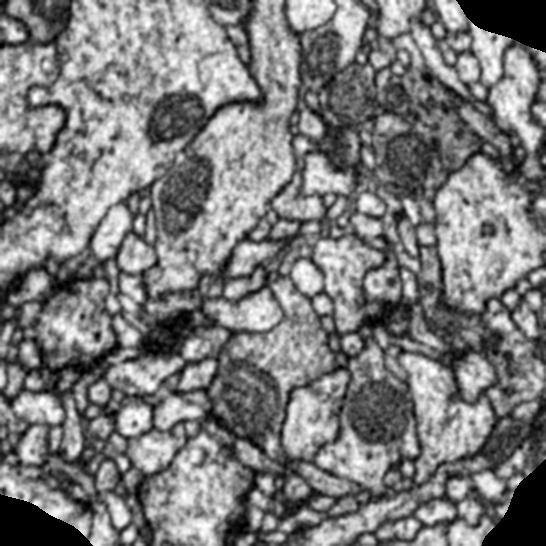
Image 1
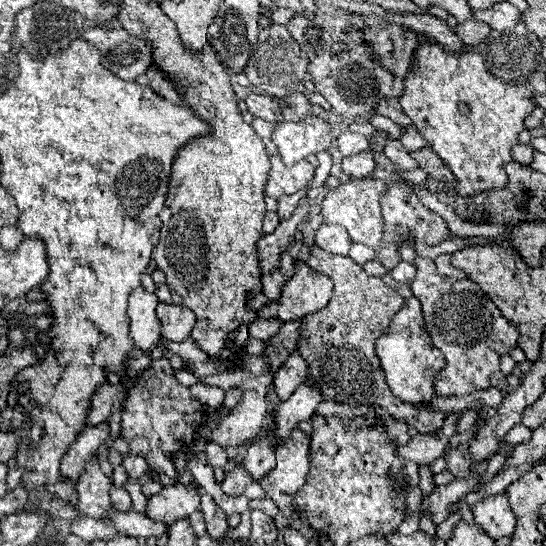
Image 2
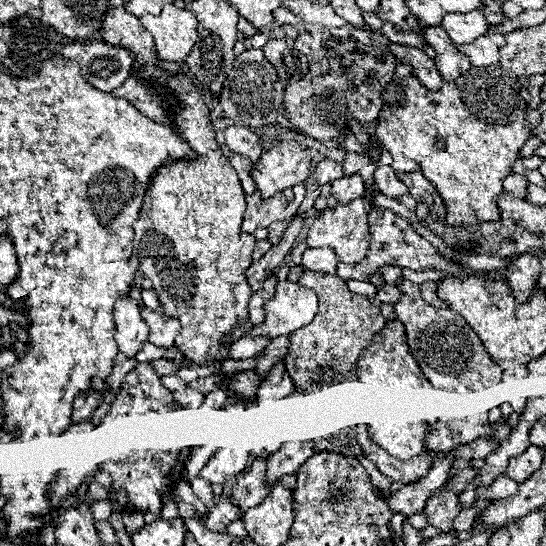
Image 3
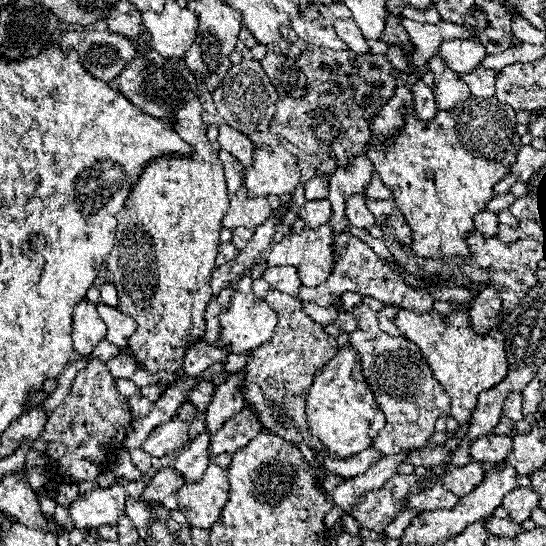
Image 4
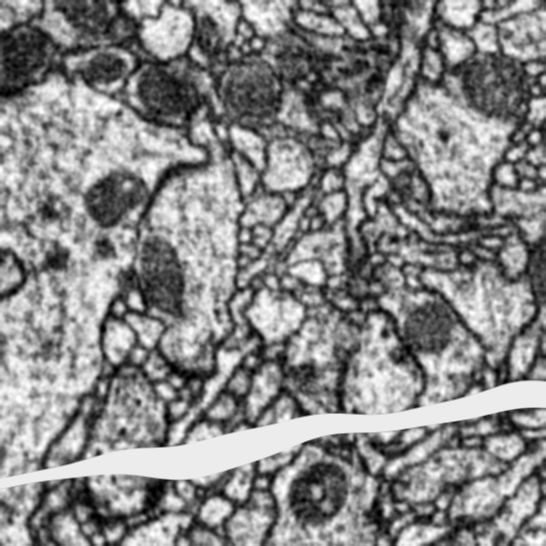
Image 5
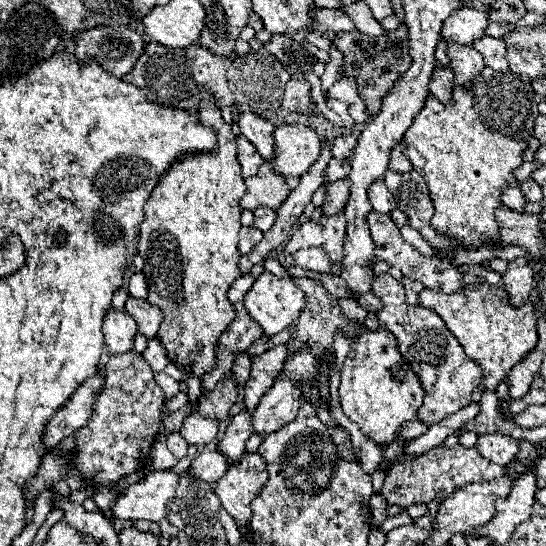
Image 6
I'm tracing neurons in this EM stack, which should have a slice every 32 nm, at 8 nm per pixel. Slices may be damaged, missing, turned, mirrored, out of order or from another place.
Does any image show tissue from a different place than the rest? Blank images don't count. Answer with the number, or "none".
none

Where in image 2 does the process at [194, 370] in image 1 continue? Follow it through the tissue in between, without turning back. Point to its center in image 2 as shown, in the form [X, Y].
[294, 372]

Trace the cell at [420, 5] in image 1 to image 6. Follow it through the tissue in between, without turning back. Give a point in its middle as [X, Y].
[283, 5]

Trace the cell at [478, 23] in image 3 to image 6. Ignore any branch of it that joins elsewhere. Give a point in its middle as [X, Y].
[464, 26]

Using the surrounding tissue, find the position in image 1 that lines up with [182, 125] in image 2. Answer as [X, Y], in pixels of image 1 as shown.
[242, 89]

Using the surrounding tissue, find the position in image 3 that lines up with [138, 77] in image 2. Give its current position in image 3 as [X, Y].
[114, 89]

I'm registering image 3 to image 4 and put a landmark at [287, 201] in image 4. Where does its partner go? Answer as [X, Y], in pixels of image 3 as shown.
[302, 191]

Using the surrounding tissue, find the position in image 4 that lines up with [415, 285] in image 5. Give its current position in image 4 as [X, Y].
[388, 328]

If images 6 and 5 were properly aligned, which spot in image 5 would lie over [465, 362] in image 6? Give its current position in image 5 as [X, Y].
[466, 339]

